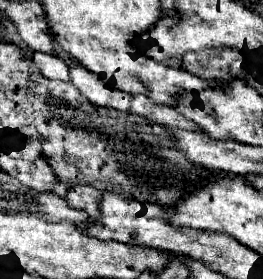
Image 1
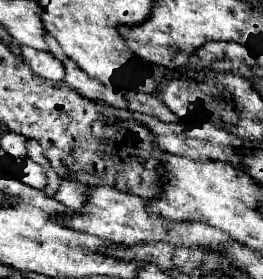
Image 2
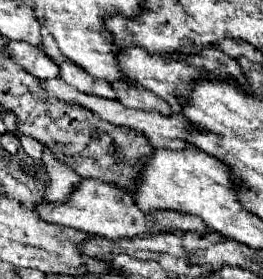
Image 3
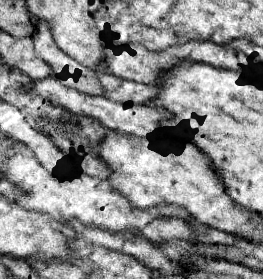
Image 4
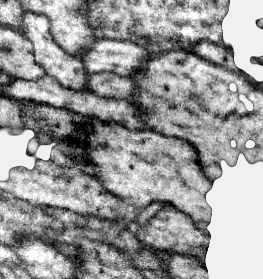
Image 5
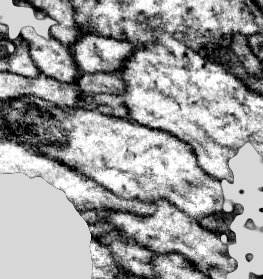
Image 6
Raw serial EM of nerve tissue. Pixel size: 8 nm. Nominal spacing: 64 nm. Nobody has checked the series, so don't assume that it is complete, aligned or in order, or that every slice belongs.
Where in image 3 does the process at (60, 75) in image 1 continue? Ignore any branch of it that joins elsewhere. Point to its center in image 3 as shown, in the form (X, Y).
(24, 54)

